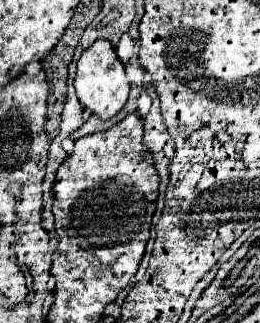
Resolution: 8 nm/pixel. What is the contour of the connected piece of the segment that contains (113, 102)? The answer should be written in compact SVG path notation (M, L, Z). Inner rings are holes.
M104 38L96 40L80 56L74 86L76 86L76 94L78 94L80 104L90 108L100 118L112 118L112 116L116 116L124 108L124 104L128 100L128 92L130 92L130 82L126 78L124 64L120 62L114 46L108 40L104 40Z

